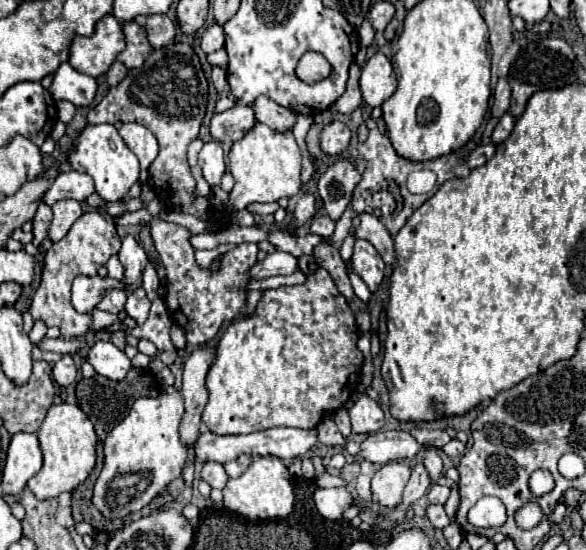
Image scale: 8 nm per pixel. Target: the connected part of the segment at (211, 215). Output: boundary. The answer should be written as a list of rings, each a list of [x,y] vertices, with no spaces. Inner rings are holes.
[[[170,43],[164,49],[152,51],[140,69],[130,69],[128,77],[120,81],[120,85],[112,87],[104,95],[104,99],[88,113],[88,123],[98,125],[114,121],[136,121],[150,129],[160,145],[160,153],[148,169],[154,179],[156,197],[170,211],[190,213],[202,221],[212,221],[220,229],[224,229],[228,223],[224,213],[212,209],[208,197],[200,197],[194,193],[196,181],[190,173],[186,159],[186,149],[190,141],[198,137],[198,129],[206,113],[206,97],[208,81],[202,73],[194,49],[188,43]]]

